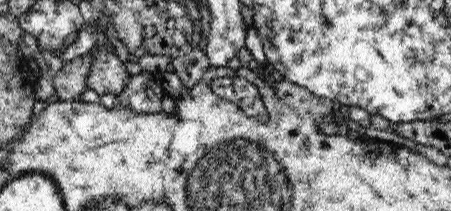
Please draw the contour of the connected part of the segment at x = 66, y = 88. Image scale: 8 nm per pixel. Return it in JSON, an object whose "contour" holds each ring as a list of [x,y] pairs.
{"contour":[[[99,46],[87,52],[86,55],[80,55],[69,62],[56,73],[53,78],[54,98],[62,101],[82,101],[82,93],[88,89],[86,78],[90,72],[90,64],[94,57],[91,52]]]}

